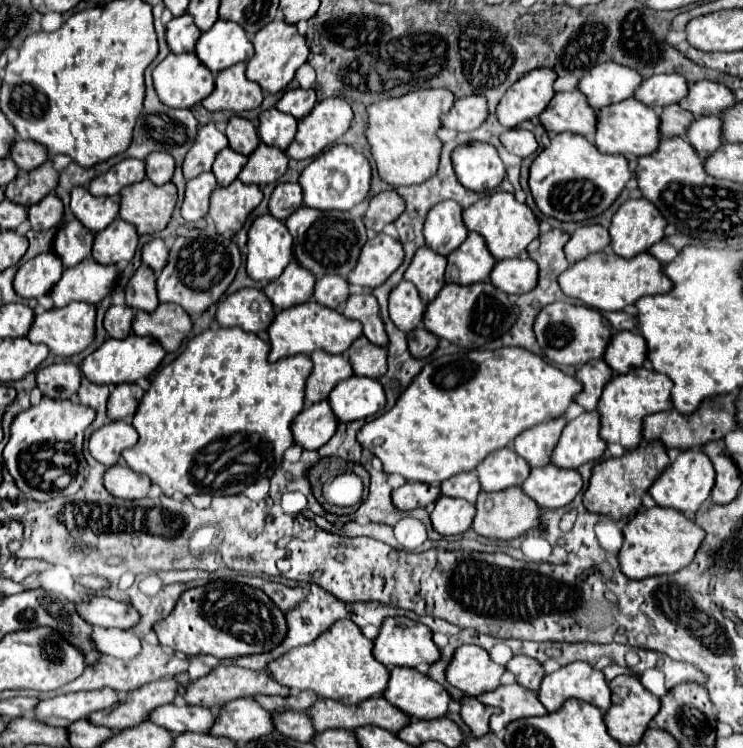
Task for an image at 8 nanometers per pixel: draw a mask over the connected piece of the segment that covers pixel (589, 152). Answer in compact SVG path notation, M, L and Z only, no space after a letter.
M561 132L551 138L551 144L537 154L529 172L529 188L535 204L545 216L563 222L587 222L603 214L625 190L631 178L625 156L603 154L581 134Z

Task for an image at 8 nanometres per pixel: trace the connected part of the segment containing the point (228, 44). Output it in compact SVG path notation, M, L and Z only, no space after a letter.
M217 20L197 42L197 58L213 72L221 72L239 62L247 62L255 52L245 30L229 20Z

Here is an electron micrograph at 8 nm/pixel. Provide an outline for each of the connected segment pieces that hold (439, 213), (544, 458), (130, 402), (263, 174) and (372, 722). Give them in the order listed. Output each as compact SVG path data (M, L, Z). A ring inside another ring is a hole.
M453 200L435 204L427 216L423 234L431 250L449 256L469 236L469 230L463 222L463 208Z
M557 418L557 422L549 422L549 426L533 426L533 430L525 430L525 434L517 436L513 450L523 456L531 468L549 466L551 454L561 438L563 428L565 418Z
M119 384L107 402L109 420L125 420L137 412L137 406L143 398L143 390L137 384Z
M259 144L257 150L249 156L249 162L245 164L245 168L241 170L239 180L245 184L257 184L257 186L277 182L285 174L287 162L289 158L285 156L285 152L267 144Z
M371 696L355 706L319 698L313 706L309 706L307 714L313 722L315 732L323 732L327 728L355 730L359 726L379 726L383 730L397 732L409 722L409 716L383 700L383 696Z

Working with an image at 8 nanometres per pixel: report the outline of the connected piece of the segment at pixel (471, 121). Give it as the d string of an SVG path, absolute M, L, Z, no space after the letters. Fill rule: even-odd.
M469 96L455 100L449 114L443 118L445 128L453 128L457 132L477 130L487 120L487 100L483 96Z

